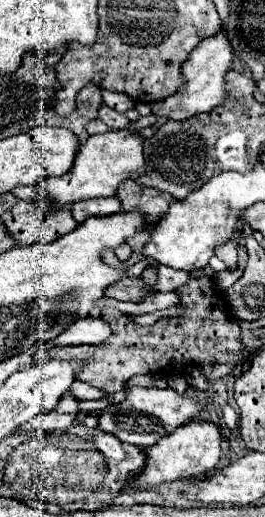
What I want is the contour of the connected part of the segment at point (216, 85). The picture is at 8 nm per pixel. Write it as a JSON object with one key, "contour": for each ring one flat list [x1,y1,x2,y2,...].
{"contour":[[219,33,211,39,205,39,197,45,195,51,191,51,189,59,181,65,181,87,177,89,175,95,171,95,169,99,151,103,151,113,155,117,167,117,173,121,185,121,193,115,199,113,209,113,213,107,221,105,227,99,227,89,225,89,225,73,231,69,233,63,233,51,231,51,231,43,225,37,225,33]]}

